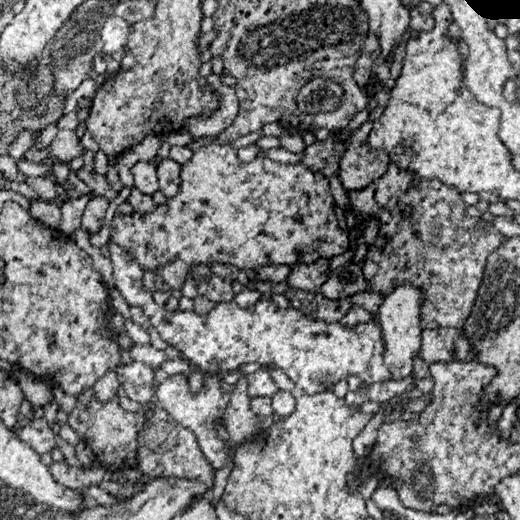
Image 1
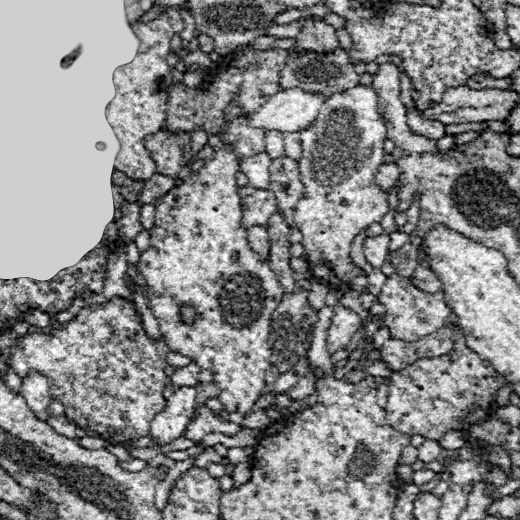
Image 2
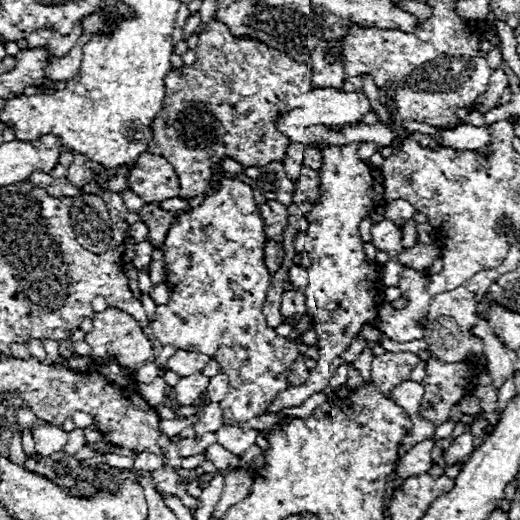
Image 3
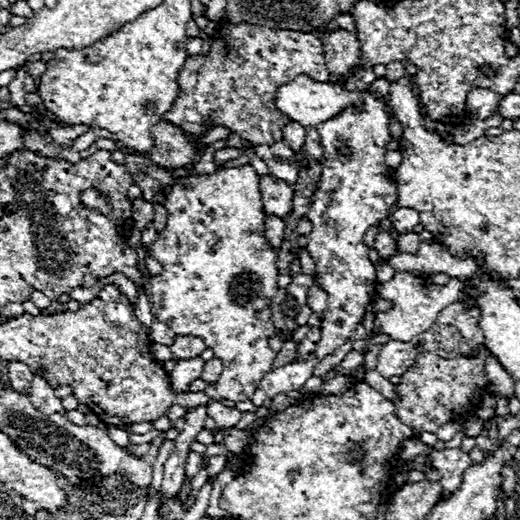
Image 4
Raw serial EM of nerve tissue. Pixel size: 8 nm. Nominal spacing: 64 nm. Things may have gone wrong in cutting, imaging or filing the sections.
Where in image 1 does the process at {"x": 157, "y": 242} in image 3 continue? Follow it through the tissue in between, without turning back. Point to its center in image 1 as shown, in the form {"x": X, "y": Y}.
{"x": 323, "y": 157}

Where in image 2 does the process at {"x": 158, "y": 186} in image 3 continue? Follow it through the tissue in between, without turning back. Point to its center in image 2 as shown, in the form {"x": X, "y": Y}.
{"x": 172, "y": 153}

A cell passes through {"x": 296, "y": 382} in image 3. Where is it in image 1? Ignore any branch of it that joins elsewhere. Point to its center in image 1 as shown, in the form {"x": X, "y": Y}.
{"x": 152, "y": 283}

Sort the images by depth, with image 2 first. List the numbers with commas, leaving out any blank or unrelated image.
2, 4, 1, 3

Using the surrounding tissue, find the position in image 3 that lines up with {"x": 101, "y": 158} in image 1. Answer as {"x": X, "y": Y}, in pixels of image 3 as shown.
{"x": 175, "y": 437}

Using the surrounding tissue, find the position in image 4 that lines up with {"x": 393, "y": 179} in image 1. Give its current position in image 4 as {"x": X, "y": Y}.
{"x": 178, "y": 119}

